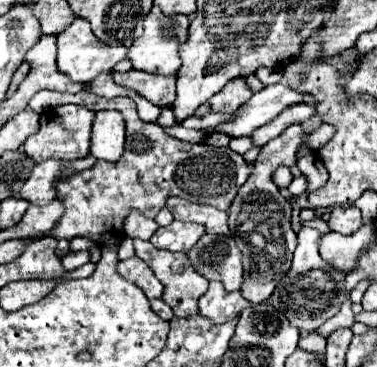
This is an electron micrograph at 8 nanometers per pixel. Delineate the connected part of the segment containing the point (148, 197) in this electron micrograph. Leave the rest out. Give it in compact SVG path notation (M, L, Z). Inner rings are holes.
M39 91L31 101L29 107L35 113L45 113L51 107L59 107L65 103L83 105L91 111L101 109L119 109L125 119L127 143L125 153L119 161L107 163L97 161L95 167L71 175L71 179L59 181L57 199L63 199L65 215L55 227L51 235L55 239L75 239L87 237L103 247L119 245L123 239L123 223L131 211L139 211L141 215L153 219L159 209L163 207L167 197L183 197L191 203L211 205L221 211L227 211L233 203L239 187L251 175L253 165L245 163L243 157L229 147L211 147L205 143L185 143L175 137L169 137L159 125L145 123L137 115L137 107L129 97L115 97L103 99L95 97L91 91L79 93L55 93L55 91Z

